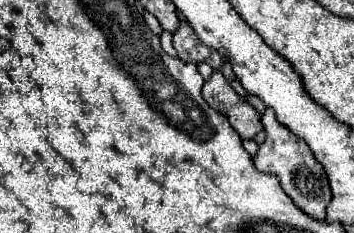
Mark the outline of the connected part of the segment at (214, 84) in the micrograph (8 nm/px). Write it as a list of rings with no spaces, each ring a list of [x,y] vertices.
[[[215,69],[211,79],[205,81],[203,99],[213,109],[219,109],[223,115],[227,115],[229,123],[243,139],[253,139],[259,131],[263,131],[261,115],[257,113],[257,109],[233,91],[233,87],[219,69]]]

